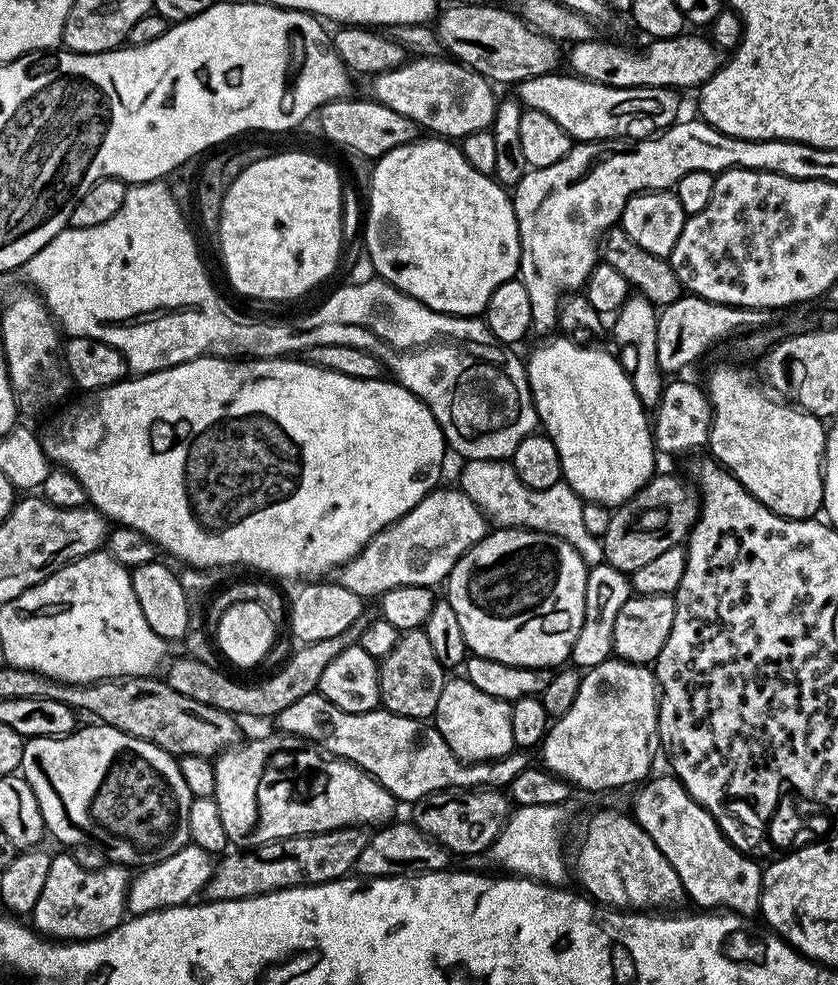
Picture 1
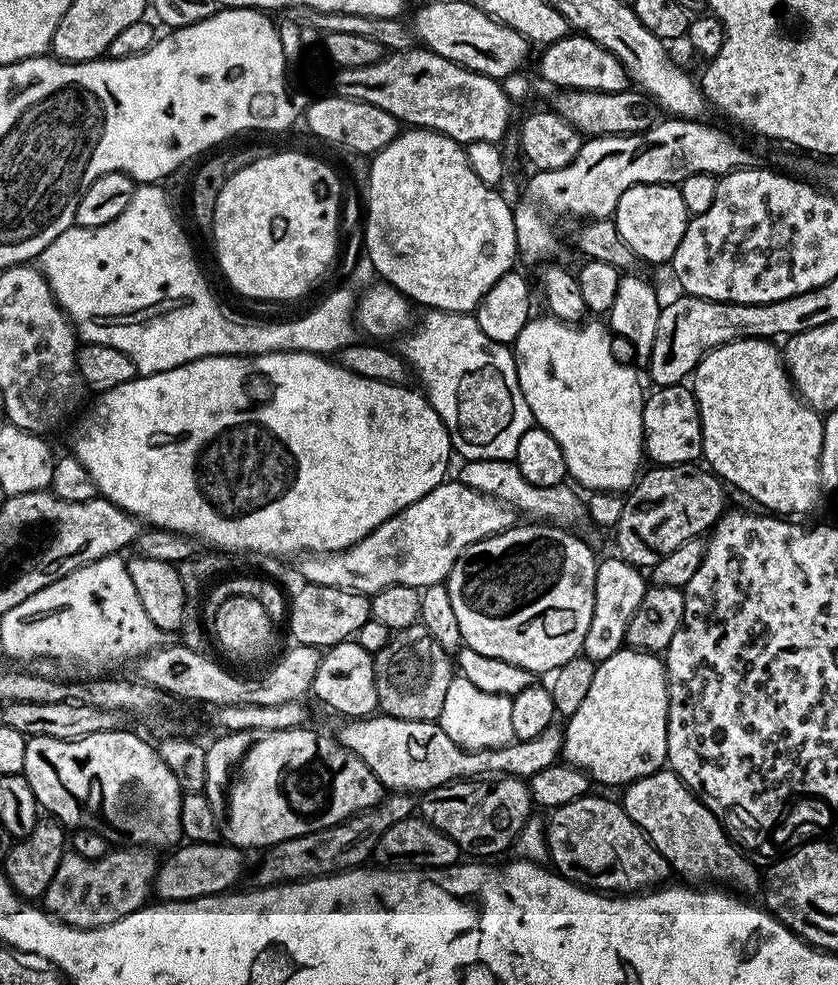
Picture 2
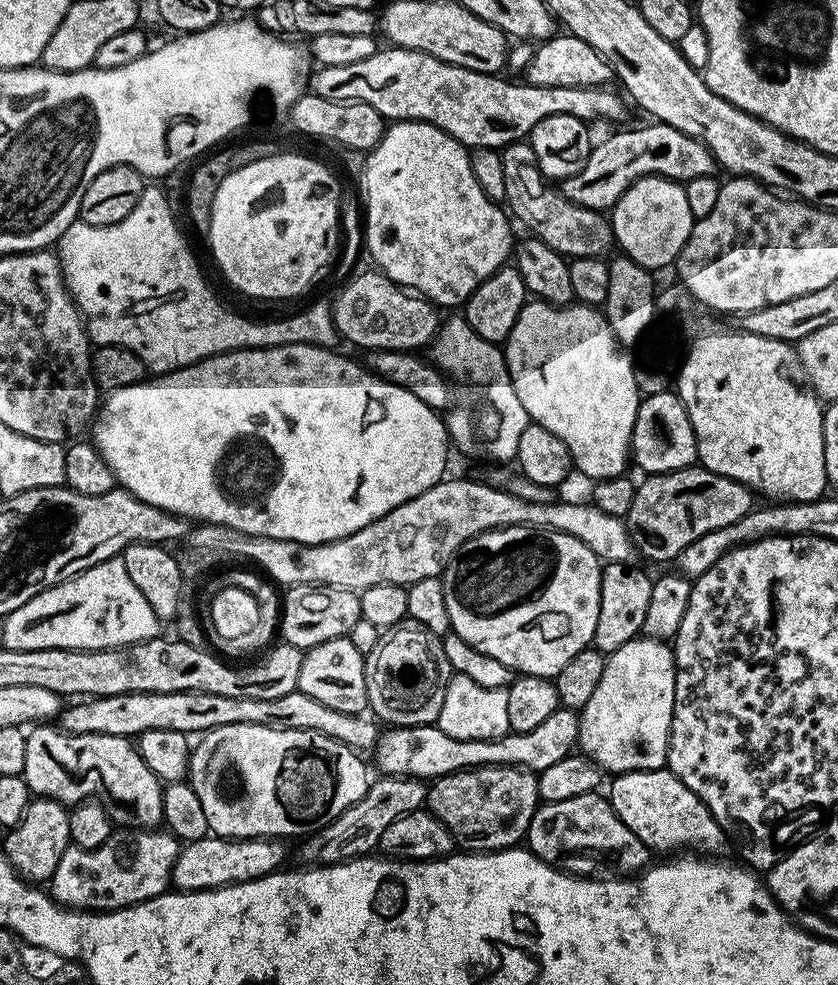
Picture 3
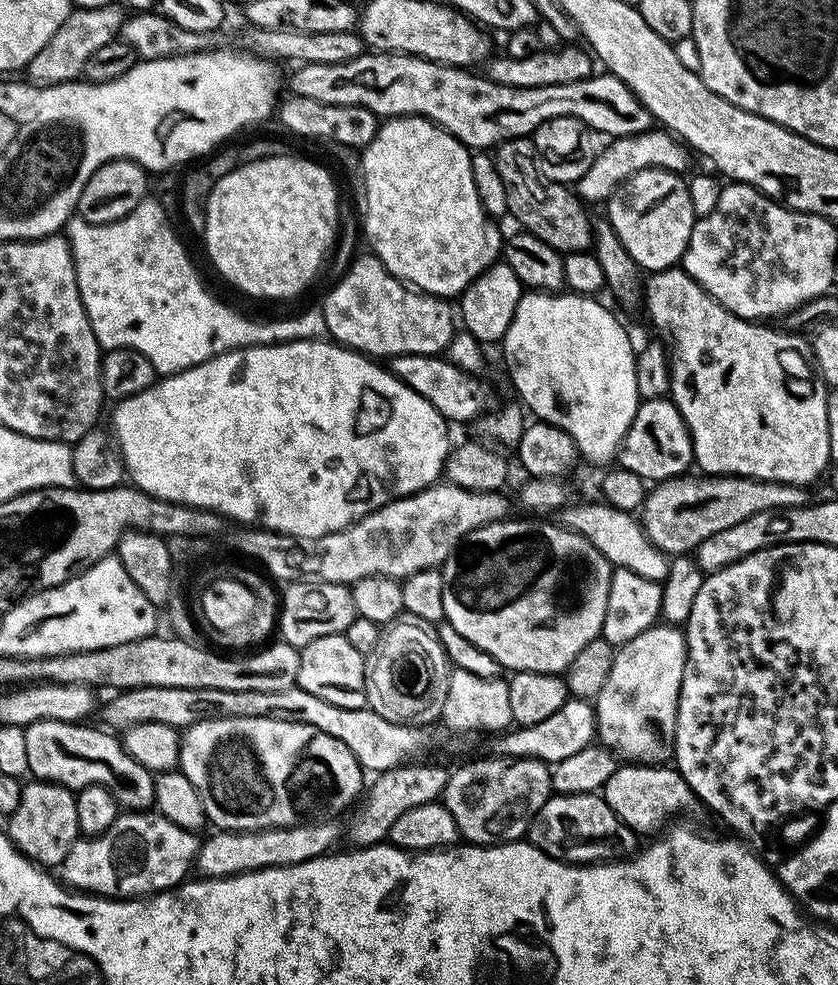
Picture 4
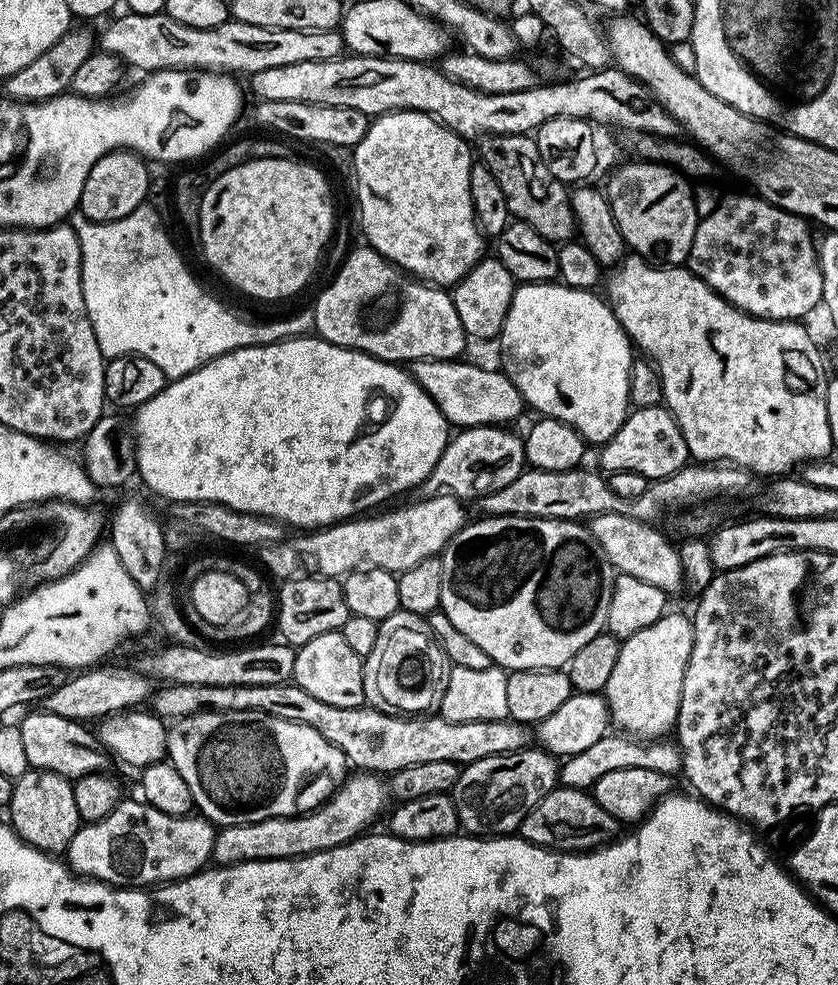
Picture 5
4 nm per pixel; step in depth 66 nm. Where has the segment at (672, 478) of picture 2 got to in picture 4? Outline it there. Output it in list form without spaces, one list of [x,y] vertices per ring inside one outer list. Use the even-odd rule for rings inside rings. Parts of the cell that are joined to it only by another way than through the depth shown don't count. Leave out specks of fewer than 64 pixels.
[[[685,474],[676,476],[673,480],[661,480],[653,483],[647,489],[644,505],[641,506],[638,519],[644,533],[650,538],[650,542],[654,542],[654,546],[658,546],[658,550],[662,550],[669,557],[683,556],[691,553],[702,542],[706,542],[706,538],[710,538],[710,534],[718,534],[718,530],[726,530],[726,526],[735,526],[737,522],[743,522],[745,518],[750,518],[750,514],[759,514],[761,510],[774,510],[775,508],[789,508],[790,506],[800,506],[809,503],[809,492],[803,485],[797,484],[779,484],[778,482],[770,482],[769,480],[751,480],[748,476],[714,476],[711,474]]]

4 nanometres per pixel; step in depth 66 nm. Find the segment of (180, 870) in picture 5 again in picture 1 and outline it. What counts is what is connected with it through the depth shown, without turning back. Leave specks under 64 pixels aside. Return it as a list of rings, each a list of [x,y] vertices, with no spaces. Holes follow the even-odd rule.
[[[71,854],[53,855],[46,886],[42,886],[38,906],[30,914],[31,927],[53,942],[99,940],[124,923],[129,883],[129,869],[122,864],[109,863],[98,870],[86,870]]]

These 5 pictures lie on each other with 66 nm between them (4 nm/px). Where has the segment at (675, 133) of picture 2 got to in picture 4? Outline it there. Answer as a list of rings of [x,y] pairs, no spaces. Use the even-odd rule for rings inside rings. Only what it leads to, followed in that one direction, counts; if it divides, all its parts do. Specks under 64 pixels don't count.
[[[649,130],[637,136],[621,136],[608,142],[604,149],[601,147],[597,151],[590,170],[586,170],[586,174],[582,174],[582,178],[577,180],[574,185],[574,191],[581,201],[607,201],[621,182],[643,168],[665,168],[668,172],[687,173],[689,171],[689,169],[687,170],[688,156],[690,157],[689,149],[671,132],[667,130],[656,131]]]

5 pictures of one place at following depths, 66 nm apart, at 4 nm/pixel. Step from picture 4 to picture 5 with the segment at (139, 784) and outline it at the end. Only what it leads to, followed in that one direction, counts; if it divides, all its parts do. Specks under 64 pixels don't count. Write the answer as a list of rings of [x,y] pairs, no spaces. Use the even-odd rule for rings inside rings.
[[[34,710],[25,711],[25,716],[19,717],[18,723],[22,730],[26,758],[33,769],[75,778],[91,772],[102,772],[109,767],[107,764],[108,760],[110,761],[110,754],[96,739],[95,731],[87,732],[84,729],[87,727],[81,721],[62,718],[58,714],[43,710],[30,711]]]

